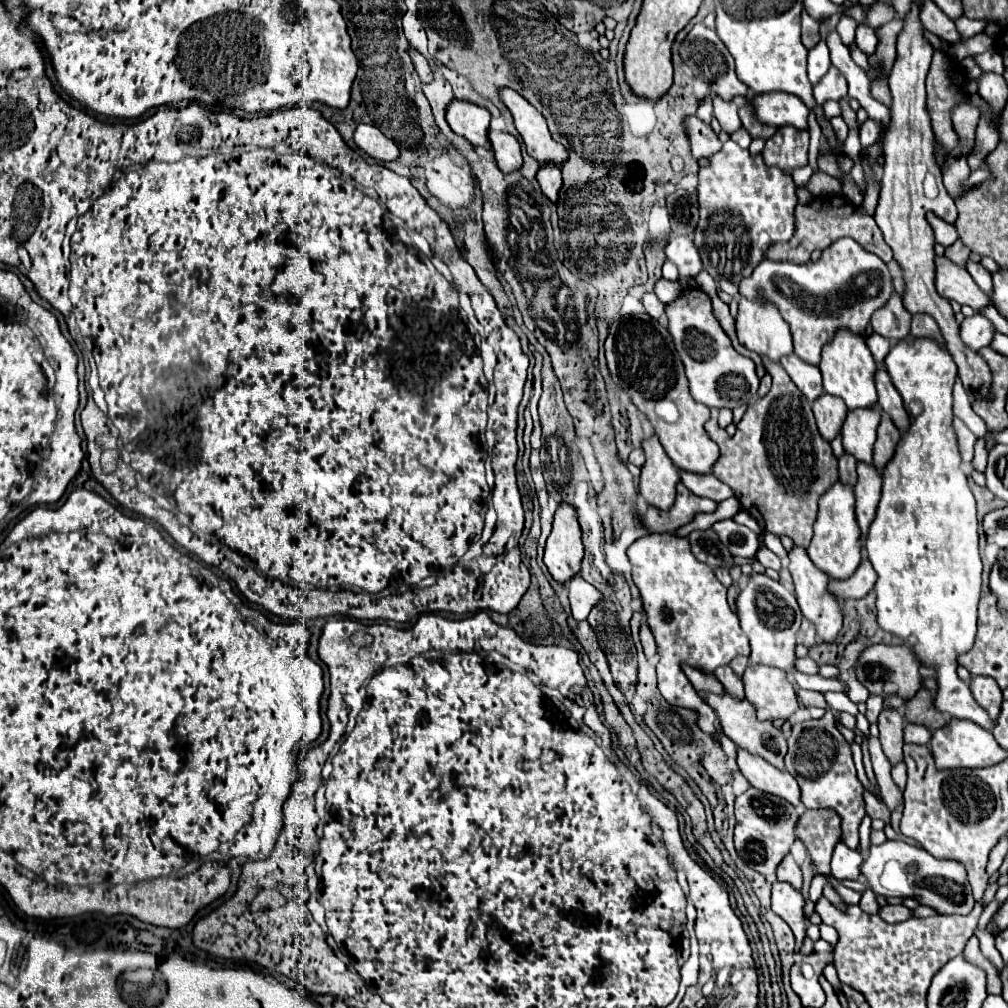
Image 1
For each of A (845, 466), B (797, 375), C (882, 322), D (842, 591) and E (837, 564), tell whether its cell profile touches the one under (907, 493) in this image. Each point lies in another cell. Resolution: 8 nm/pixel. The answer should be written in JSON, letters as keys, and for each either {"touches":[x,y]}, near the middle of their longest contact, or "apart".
{"A":"apart","B":"apart","C":{"touches":[900,341]},"D":{"touches":[873,568]},"E":{"touches":[863,546]}}

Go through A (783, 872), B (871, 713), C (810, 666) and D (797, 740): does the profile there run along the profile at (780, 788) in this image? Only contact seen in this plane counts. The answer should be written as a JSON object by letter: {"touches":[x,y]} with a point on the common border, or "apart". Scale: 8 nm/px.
{"A":"apart","B":"apart","C":"apart","D":{"touches":[797,783]}}

